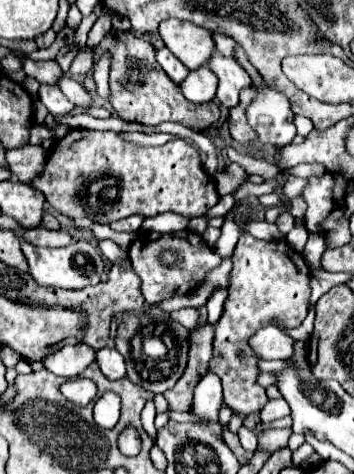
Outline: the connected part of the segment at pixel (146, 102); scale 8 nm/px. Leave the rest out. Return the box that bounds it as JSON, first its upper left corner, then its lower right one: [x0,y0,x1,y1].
[93,31,219,131]

